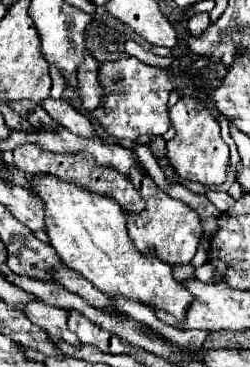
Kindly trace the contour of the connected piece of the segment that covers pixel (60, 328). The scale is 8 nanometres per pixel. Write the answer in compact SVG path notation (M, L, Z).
M39 302L39 304L27 306L23 312L33 324L43 328L51 338L63 340L63 342L71 344L73 348L81 346L79 338L67 328L67 310L61 310L61 308L47 306L47 304Z

